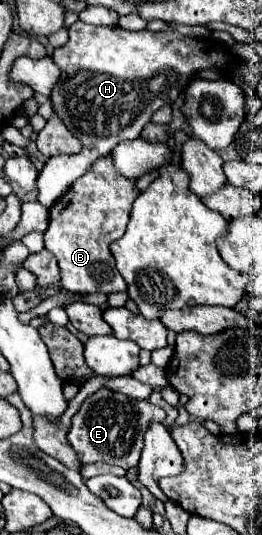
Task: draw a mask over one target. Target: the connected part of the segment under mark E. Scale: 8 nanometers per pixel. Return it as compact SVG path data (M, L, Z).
M101 388L93 396L85 398L81 408L73 416L67 440L71 442L71 446L75 448L83 464L107 462L107 464L115 464L129 470L139 464L145 430L149 428L153 420L163 422L163 418L165 418L165 412L149 404L147 400L129 398L125 394Z

